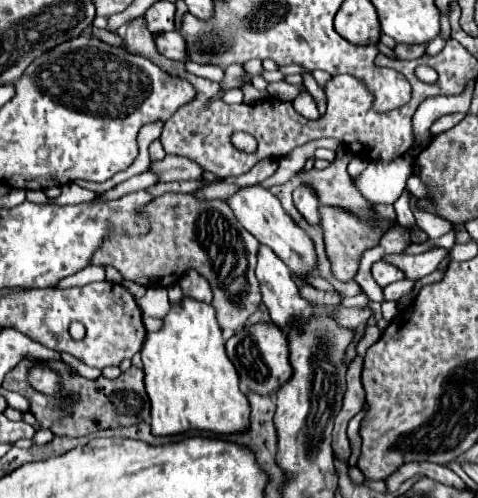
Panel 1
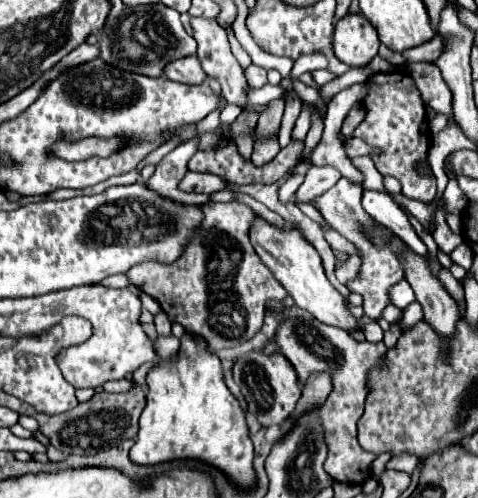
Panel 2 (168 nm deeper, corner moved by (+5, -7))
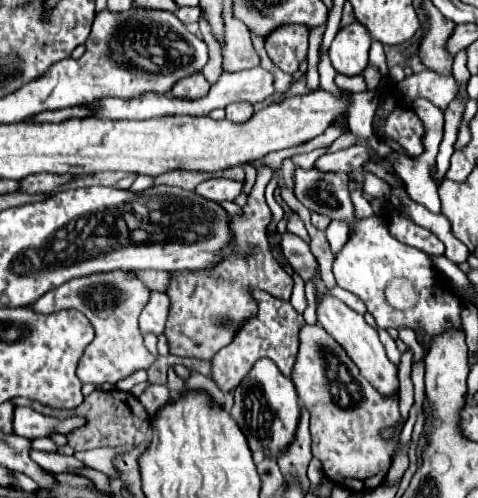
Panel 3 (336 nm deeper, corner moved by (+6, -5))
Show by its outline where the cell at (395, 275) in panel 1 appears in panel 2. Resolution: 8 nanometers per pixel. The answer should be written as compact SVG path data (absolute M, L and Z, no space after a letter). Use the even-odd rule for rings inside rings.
M348 254L344 262L336 262L336 278L346 284L348 280L354 280L360 270L360 258L354 254Z

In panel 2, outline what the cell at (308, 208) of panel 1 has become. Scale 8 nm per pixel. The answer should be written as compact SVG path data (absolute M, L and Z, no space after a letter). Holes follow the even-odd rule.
M312 166L308 170L308 174L306 174L304 184L296 192L296 200L312 204L312 200L318 194L326 192L328 188L332 188L340 178L342 178L342 174L332 166Z

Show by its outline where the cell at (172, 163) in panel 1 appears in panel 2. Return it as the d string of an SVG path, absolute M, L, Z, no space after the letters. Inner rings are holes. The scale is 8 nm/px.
M186 172L186 176L180 182L180 190L184 192L204 192L214 194L226 188L226 180L214 174L198 174L198 172Z

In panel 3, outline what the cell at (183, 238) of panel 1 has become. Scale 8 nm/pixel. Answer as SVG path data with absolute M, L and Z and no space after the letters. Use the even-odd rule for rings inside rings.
M261 166L257 170L257 182L247 198L247 204L241 208L241 214L229 214L229 230L233 240L227 250L245 252L245 256L223 254L223 258L211 268L173 272L167 286L169 316L165 326L171 354L209 360L213 354L217 354L217 350L231 344L239 328L257 314L257 302L251 290L265 290L276 298L290 300L293 278L275 260L267 240L267 224L271 220L271 212L265 204L265 186L269 184L271 176L273 168Z

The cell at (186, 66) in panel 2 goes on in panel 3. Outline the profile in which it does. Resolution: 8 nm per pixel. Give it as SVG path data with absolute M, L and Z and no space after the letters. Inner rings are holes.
M195 72L195 74L187 76L187 78L181 78L173 86L171 94L181 96L181 98L201 98L201 96L205 96L205 90L209 90L209 86L211 84L205 80L203 72Z

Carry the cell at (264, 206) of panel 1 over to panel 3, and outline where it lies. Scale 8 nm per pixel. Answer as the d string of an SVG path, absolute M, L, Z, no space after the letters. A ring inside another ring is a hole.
M323 290L319 306L317 306L317 320L319 324L347 350L349 358L357 364L361 376L365 380L369 380L381 394L393 394L395 388L399 386L397 380L397 366L387 358L383 344L379 342L377 330L371 328L361 314L357 314L355 310L351 310L345 302L341 302L339 298L331 296L329 290Z

